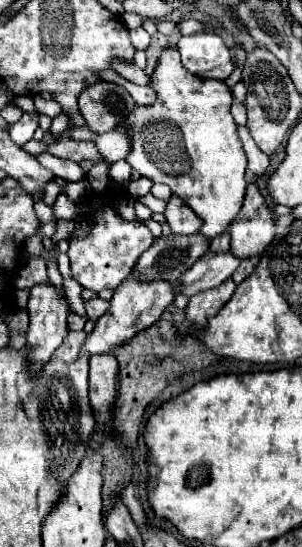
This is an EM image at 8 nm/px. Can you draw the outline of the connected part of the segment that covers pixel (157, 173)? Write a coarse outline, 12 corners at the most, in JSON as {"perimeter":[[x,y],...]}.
{"perimeter":[[166,49],[126,161],[214,241],[246,193],[232,93]]}

